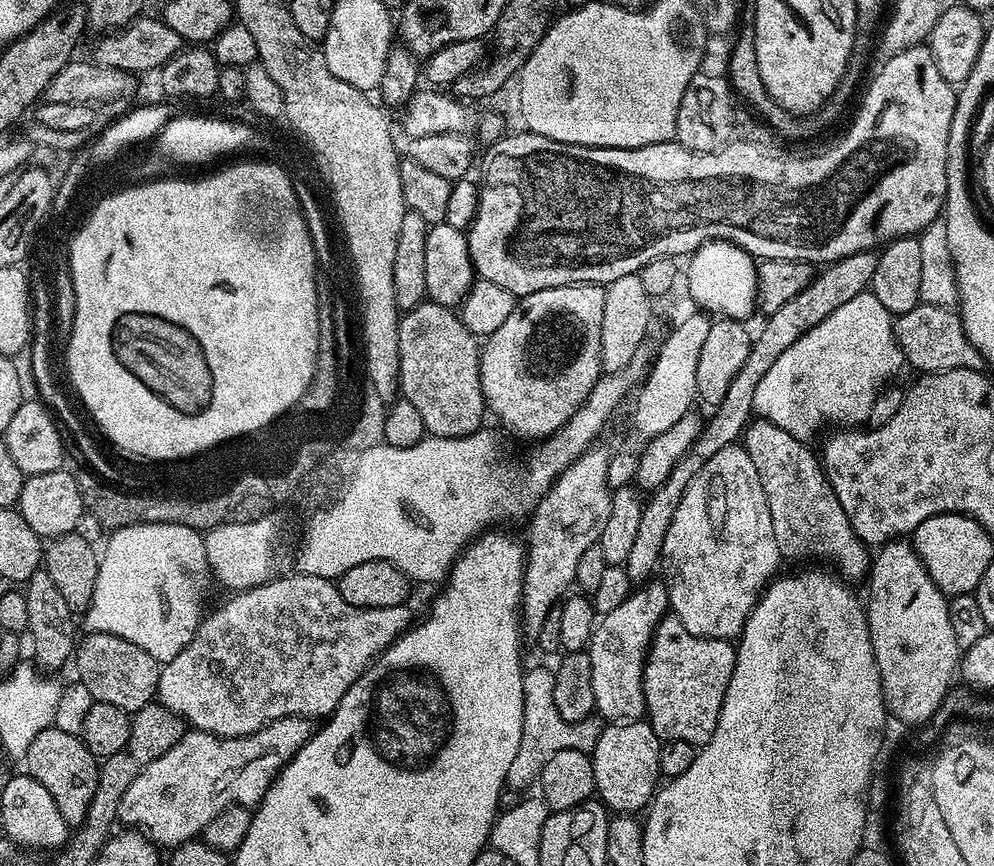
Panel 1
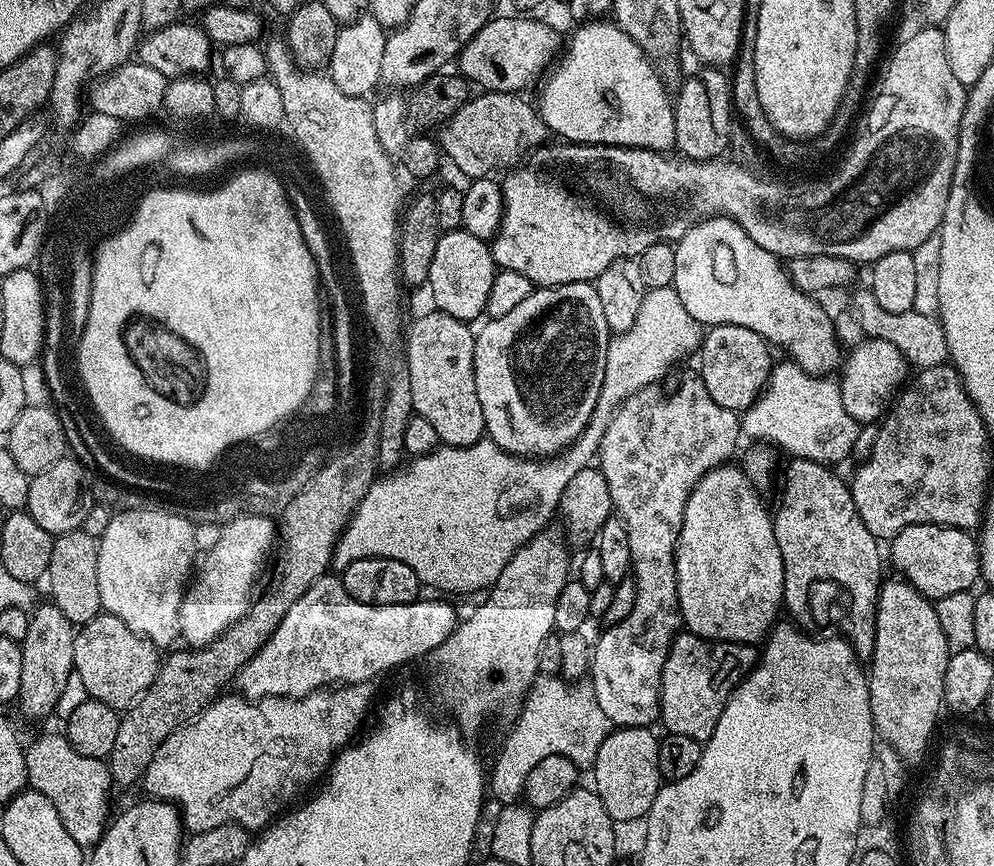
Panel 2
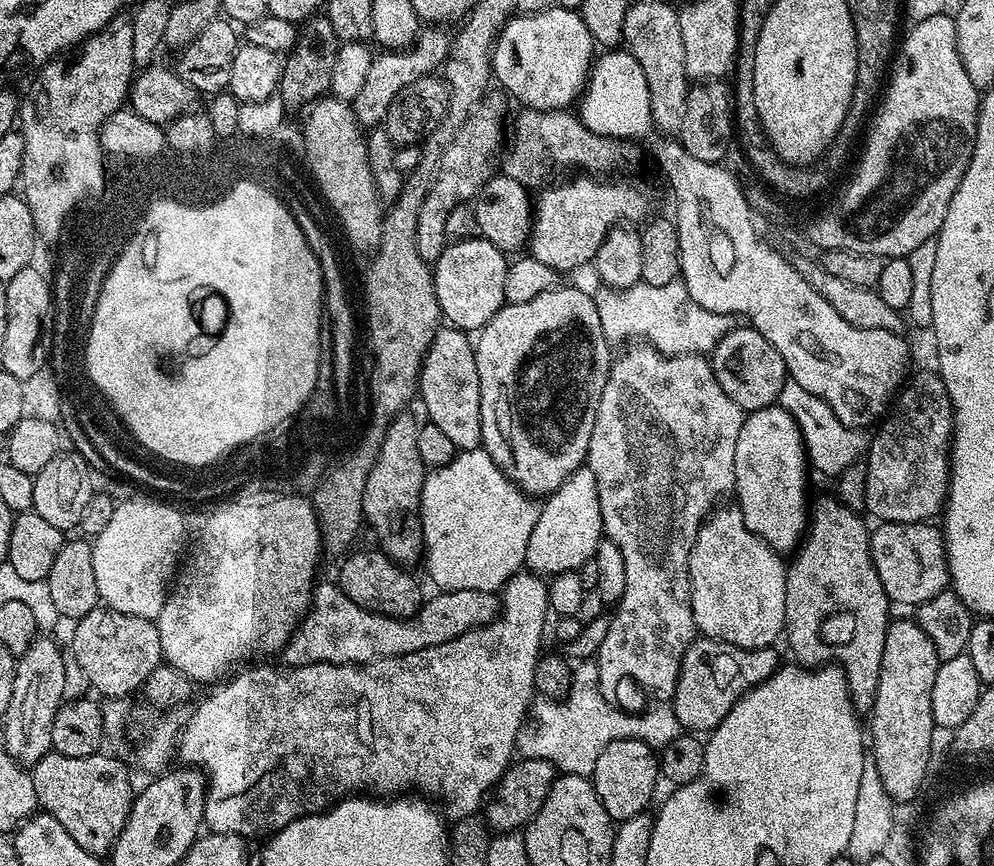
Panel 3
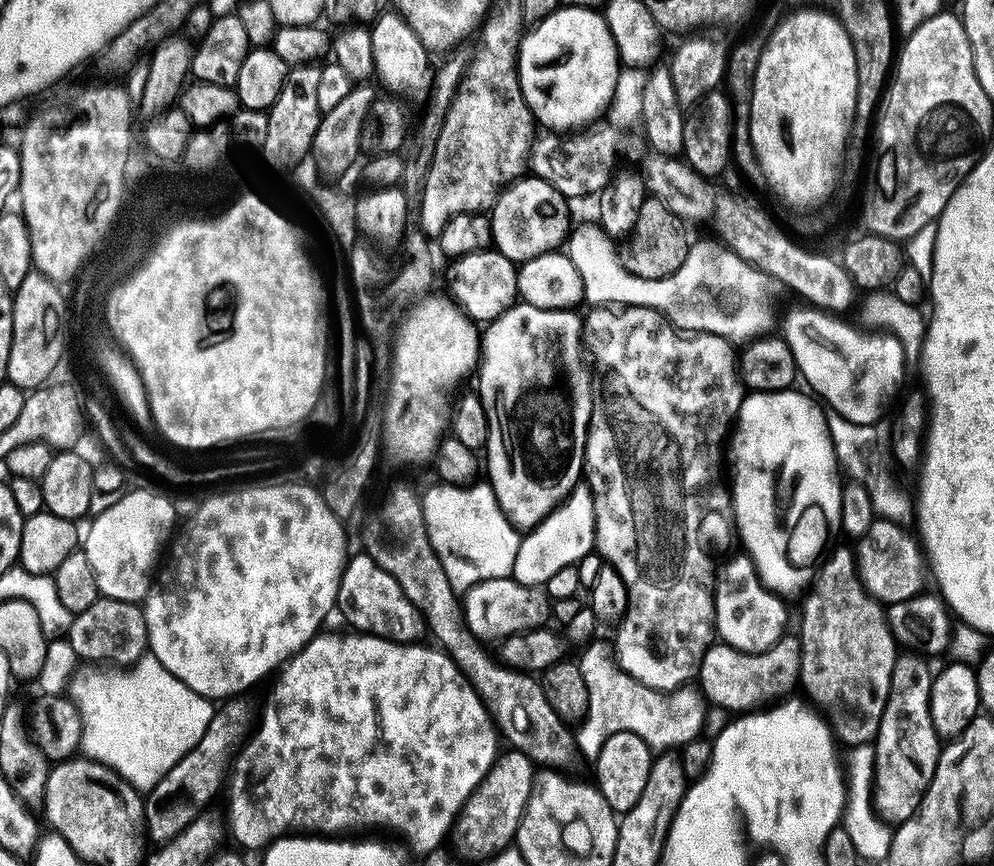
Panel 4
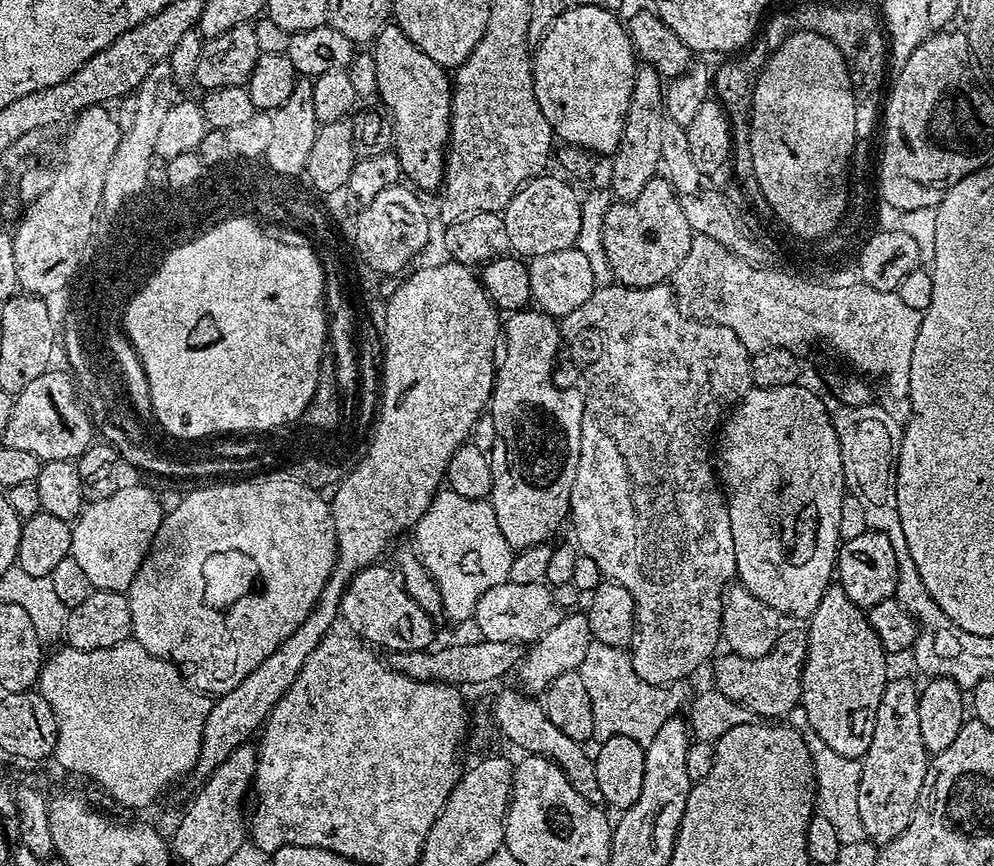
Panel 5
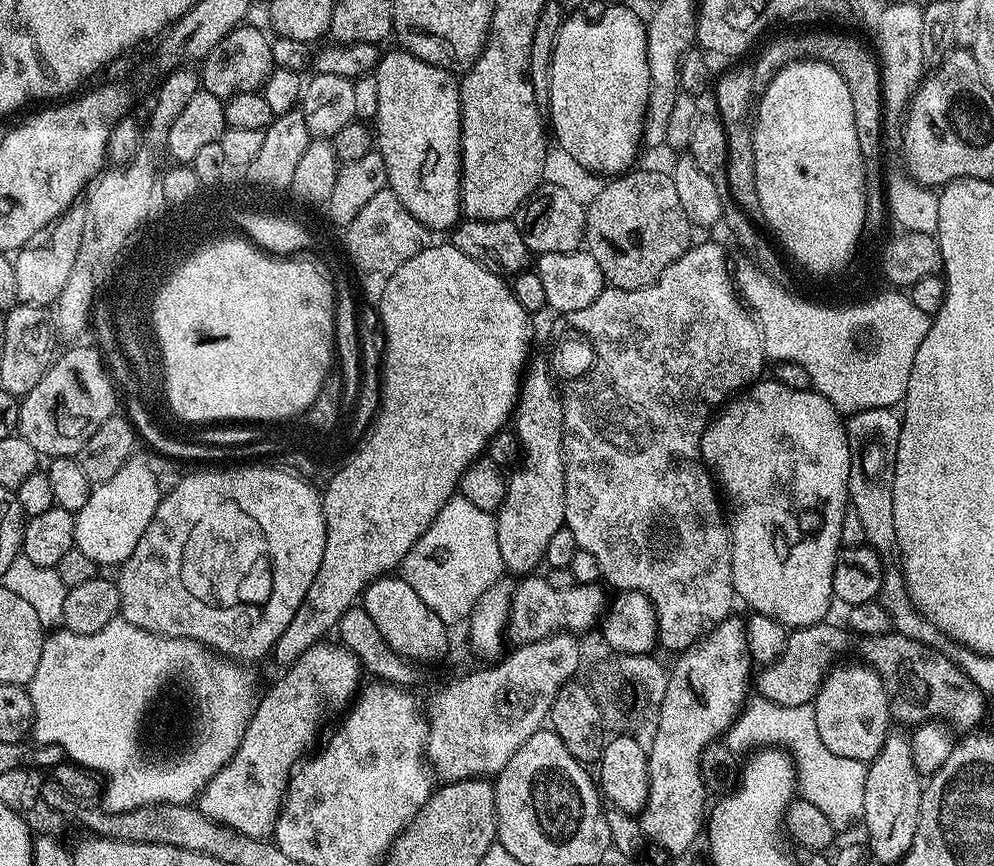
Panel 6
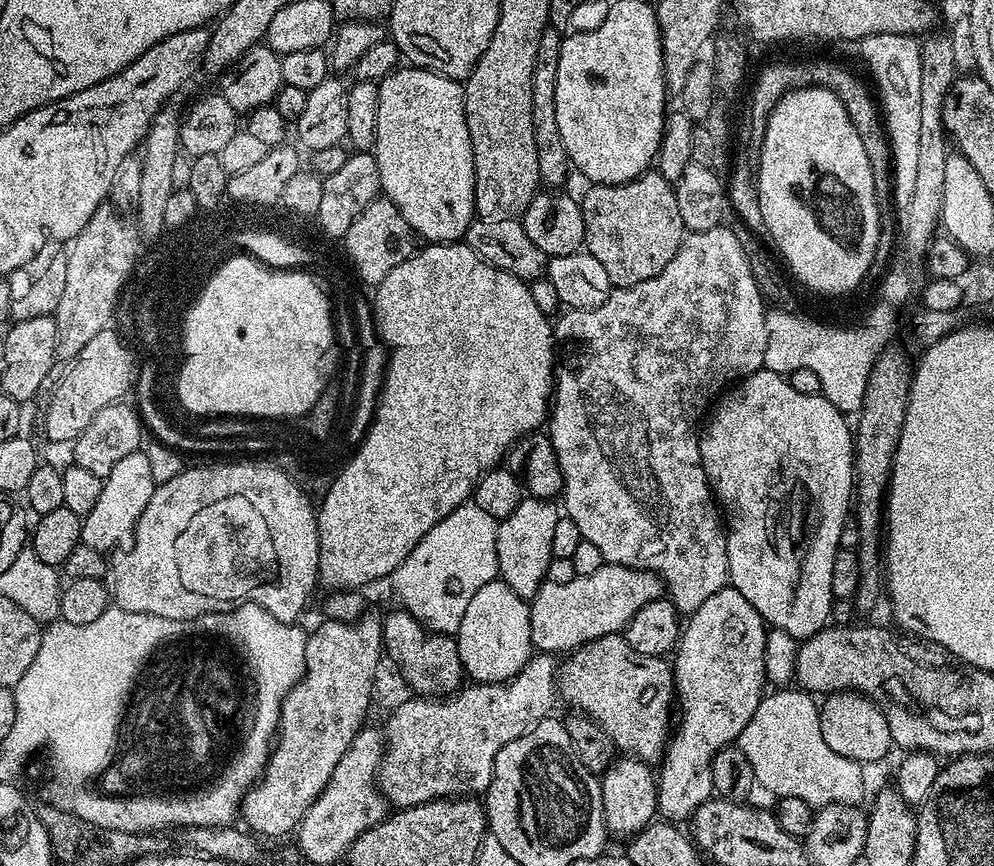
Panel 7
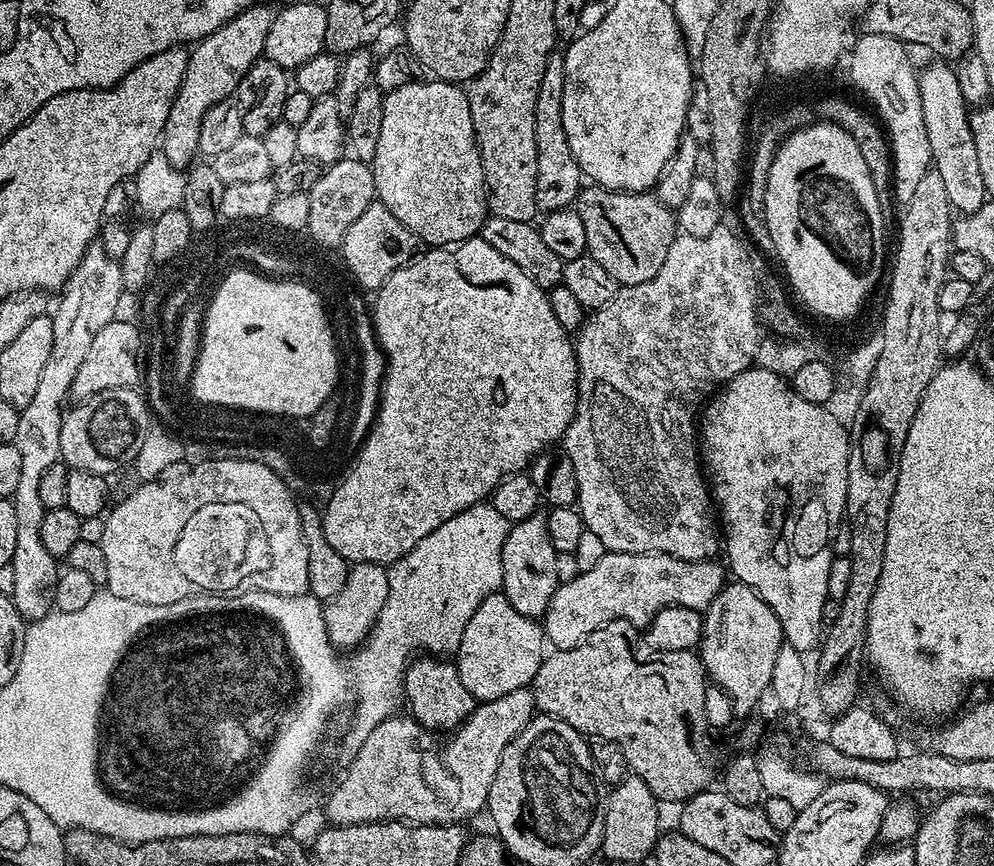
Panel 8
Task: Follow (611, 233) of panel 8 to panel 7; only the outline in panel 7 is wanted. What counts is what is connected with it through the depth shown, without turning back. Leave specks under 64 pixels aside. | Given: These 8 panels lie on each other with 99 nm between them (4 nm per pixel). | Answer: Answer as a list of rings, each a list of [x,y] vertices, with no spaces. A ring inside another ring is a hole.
[[[649,170],[629,184],[592,184],[589,189],[579,201],[584,215],[584,244],[588,253],[602,262],[610,282],[629,288],[657,276],[678,254],[686,235],[673,181]]]

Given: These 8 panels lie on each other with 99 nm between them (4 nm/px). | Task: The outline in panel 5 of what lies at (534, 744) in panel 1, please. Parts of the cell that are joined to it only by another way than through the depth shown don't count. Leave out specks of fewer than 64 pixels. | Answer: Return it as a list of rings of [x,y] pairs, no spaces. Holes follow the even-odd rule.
[[[593,642],[590,650],[586,650],[586,658],[582,658],[579,671],[582,682],[586,682],[586,690],[590,690],[596,711],[595,739],[600,742],[625,736],[647,746],[684,704],[683,687],[646,682],[638,676],[631,655],[623,648]]]

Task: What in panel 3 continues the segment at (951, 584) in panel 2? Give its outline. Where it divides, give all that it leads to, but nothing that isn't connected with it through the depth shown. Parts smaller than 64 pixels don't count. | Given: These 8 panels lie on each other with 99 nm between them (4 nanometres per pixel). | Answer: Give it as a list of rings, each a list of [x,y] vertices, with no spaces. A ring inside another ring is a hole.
[[[898,522],[897,524],[877,523],[870,532],[870,554],[874,562],[874,570],[878,570],[878,578],[882,578],[882,590],[886,590],[889,601],[896,604],[912,604],[919,606],[932,601],[939,592],[950,584],[948,575],[948,551],[944,545],[944,533],[935,523]]]

